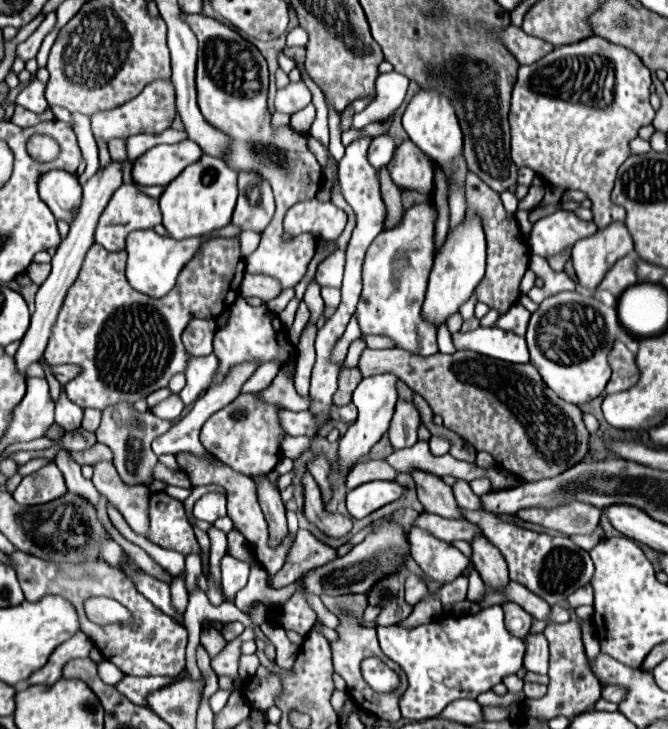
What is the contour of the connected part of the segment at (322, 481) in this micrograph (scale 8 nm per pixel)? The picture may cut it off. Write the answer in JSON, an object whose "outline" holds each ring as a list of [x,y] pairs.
{"outline":[[[314,456],[308,468],[310,468],[310,474],[314,476],[314,480],[318,482],[320,490],[322,490],[324,502],[328,502],[330,496],[332,496],[332,492],[330,492],[330,484],[328,484],[328,470],[330,470],[330,466],[328,466],[326,458],[324,456]]]}

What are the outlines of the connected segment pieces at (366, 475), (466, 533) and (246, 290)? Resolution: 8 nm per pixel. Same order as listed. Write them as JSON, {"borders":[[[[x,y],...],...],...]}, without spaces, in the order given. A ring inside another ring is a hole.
{"borders":[[[[368,460],[368,462],[358,462],[348,478],[346,478],[346,486],[348,490],[364,484],[364,482],[374,482],[374,480],[396,480],[398,472],[384,460]]],[[[422,512],[414,524],[424,530],[430,530],[436,538],[446,542],[454,542],[454,540],[472,542],[476,534],[482,534],[482,528],[468,522],[466,518],[442,518],[430,512]]],[[[246,274],[240,286],[240,294],[244,298],[256,296],[262,302],[268,302],[272,298],[276,298],[282,292],[282,286],[276,278],[272,276],[254,276],[254,274]]]]}

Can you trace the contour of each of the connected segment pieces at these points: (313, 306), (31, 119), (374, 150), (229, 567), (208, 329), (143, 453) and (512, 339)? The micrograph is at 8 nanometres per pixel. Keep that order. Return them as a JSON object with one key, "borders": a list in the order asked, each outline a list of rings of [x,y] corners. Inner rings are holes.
{"borders":[[[[312,280],[308,285],[303,297],[303,301],[310,310],[310,322],[312,322],[312,324],[317,323],[325,308],[324,301],[320,295],[320,290],[321,287],[315,280]]],[[[16,106],[14,116],[12,116],[12,122],[14,122],[16,126],[26,128],[26,126],[36,126],[38,122],[42,122],[42,120],[46,120],[46,118],[54,118],[52,110],[46,110],[46,112],[42,112],[42,114],[34,114],[34,112],[30,112],[30,110],[24,110],[24,108]]],[[[382,134],[382,136],[378,136],[378,138],[372,140],[372,146],[368,150],[368,160],[370,160],[370,164],[374,168],[386,166],[392,160],[394,150],[396,150],[394,136],[392,134]]],[[[224,556],[222,570],[224,570],[224,594],[228,598],[234,598],[236,592],[246,586],[250,566],[242,560],[236,560],[234,556]]],[[[194,318],[186,326],[182,334],[184,348],[190,356],[206,356],[212,352],[212,338],[216,332],[216,322],[214,320],[200,320]]],[[[118,402],[118,408],[110,406],[102,410],[102,422],[96,430],[96,438],[98,442],[106,444],[114,452],[114,466],[126,484],[144,484],[146,480],[152,478],[152,468],[158,462],[150,444],[156,436],[164,434],[170,426],[172,426],[170,422],[152,416],[148,410],[136,412],[130,402]]],[[[496,326],[476,328],[470,332],[456,332],[452,334],[452,342],[456,350],[472,350],[476,354],[512,364],[526,364],[530,360],[526,340],[512,332],[504,332]]]]}

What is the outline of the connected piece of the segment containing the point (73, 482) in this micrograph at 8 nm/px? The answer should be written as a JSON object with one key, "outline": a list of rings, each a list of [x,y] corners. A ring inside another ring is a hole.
{"outline":[[[61,450],[55,457],[55,463],[58,468],[60,468],[60,472],[64,474],[64,480],[66,480],[68,490],[72,490],[72,492],[78,494],[78,496],[88,498],[88,502],[92,502],[92,504],[96,506],[100,494],[98,494],[98,490],[94,488],[94,484],[82,476],[80,464],[72,460],[70,452]]]}

